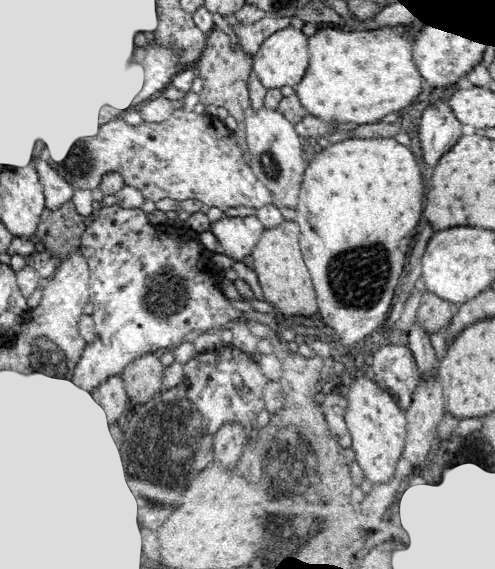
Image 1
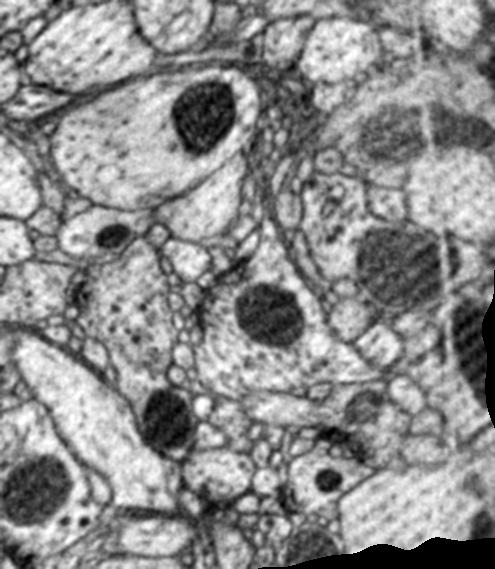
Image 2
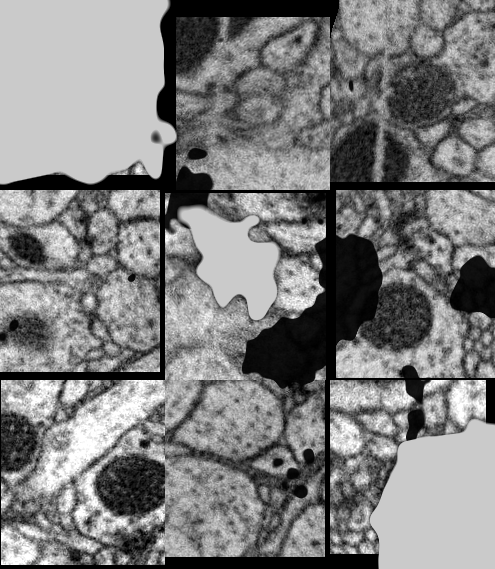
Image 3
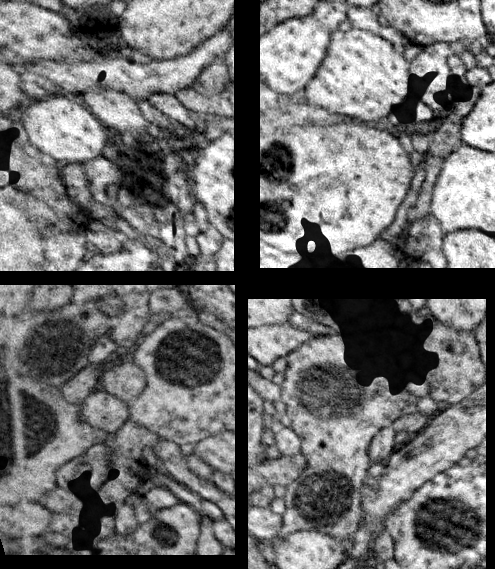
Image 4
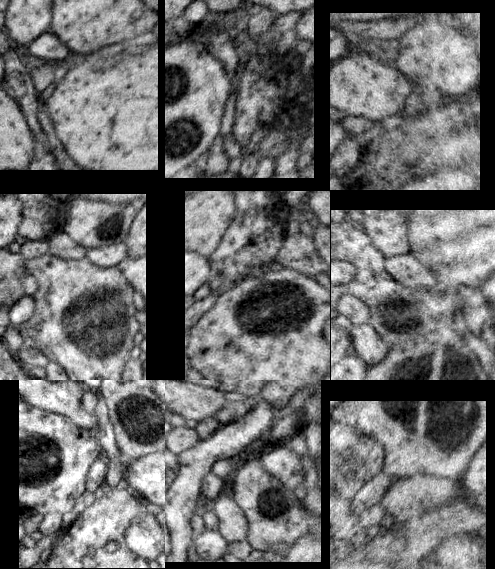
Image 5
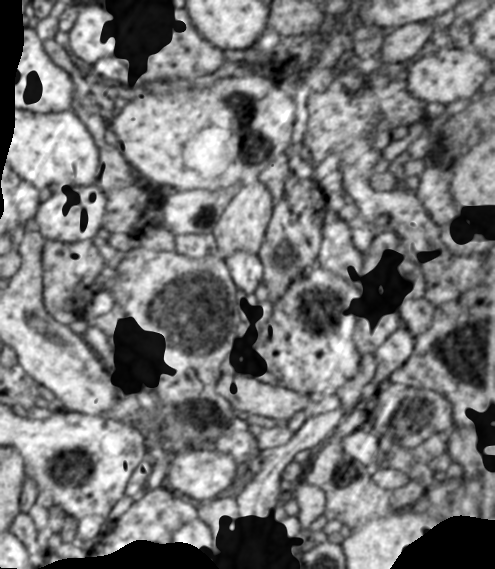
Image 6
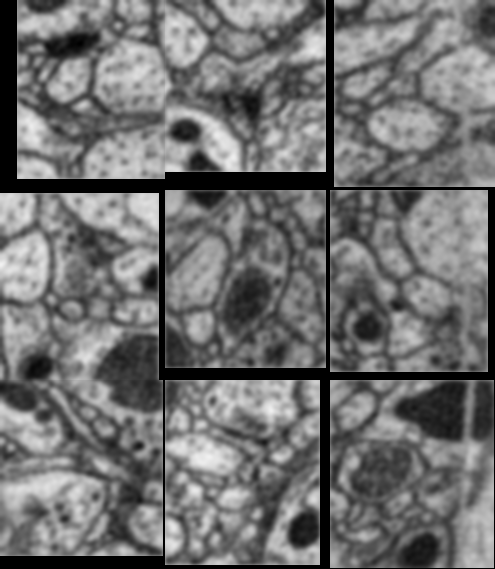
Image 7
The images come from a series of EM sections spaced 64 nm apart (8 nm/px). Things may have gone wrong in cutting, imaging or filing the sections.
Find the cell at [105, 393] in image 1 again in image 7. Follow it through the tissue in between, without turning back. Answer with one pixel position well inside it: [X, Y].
[351, 416]

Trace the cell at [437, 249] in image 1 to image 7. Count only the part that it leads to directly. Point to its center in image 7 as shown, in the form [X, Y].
[175, 38]

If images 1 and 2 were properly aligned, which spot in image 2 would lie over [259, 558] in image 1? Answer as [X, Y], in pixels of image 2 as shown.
[481, 146]

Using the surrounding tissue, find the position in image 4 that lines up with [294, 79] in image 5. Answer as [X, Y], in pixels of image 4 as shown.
[136, 164]

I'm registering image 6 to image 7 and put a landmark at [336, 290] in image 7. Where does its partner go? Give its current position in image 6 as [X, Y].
[378, 240]

